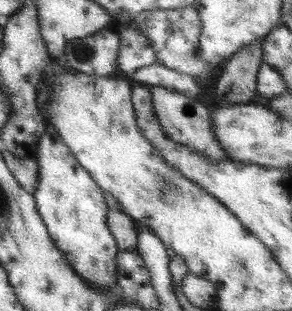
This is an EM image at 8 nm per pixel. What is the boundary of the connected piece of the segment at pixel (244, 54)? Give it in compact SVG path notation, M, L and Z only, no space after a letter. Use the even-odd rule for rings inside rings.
M258 40L238 49L230 59L214 86L217 94L230 105L250 103L257 95L257 74L262 64L262 41Z

